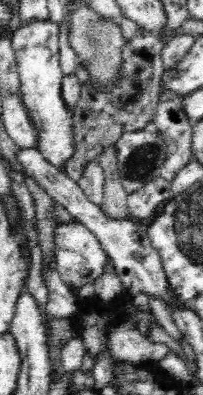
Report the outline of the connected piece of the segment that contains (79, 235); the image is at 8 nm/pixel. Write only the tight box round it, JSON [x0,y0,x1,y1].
[53,220,108,292]

